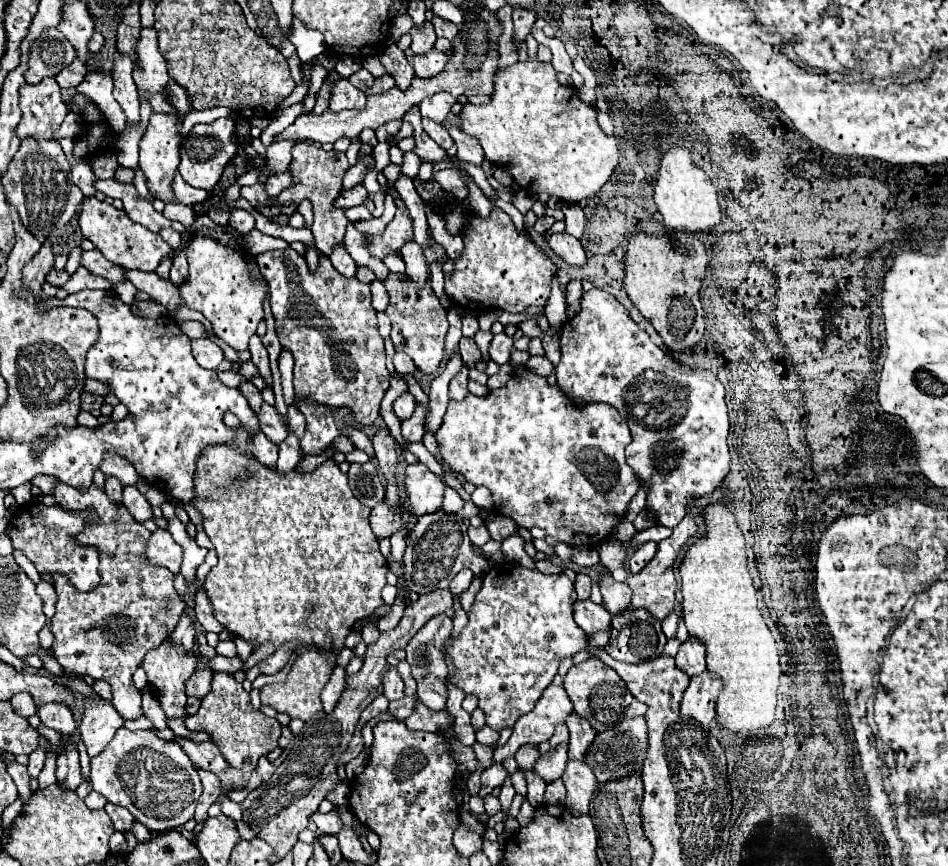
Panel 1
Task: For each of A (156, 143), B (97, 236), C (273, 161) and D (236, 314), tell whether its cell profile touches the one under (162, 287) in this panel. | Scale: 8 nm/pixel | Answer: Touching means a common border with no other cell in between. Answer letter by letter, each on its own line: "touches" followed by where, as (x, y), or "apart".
A: apart
B: touches (141, 270)
C: apart
D: touches (180, 295)

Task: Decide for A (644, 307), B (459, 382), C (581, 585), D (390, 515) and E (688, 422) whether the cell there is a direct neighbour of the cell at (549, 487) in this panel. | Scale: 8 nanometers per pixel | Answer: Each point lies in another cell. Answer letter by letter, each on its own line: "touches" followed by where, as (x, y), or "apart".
A: apart
B: touches (461, 399)
C: apart
D: apart
E: touches (618, 413)

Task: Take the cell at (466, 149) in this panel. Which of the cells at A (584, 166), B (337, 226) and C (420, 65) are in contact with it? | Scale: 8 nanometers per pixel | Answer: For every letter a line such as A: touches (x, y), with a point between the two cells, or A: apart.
A: touches (475, 138)
B: apart
C: apart

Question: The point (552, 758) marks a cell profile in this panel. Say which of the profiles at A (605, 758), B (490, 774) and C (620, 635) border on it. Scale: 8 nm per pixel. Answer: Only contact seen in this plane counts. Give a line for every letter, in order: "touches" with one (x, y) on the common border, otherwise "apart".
A: apart
B: apart
C: apart

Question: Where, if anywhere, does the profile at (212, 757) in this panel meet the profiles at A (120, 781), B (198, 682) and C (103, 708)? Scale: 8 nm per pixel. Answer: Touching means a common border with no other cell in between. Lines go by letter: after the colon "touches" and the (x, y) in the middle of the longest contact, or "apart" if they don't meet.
A: touches (185, 753)
B: apart
C: apart

